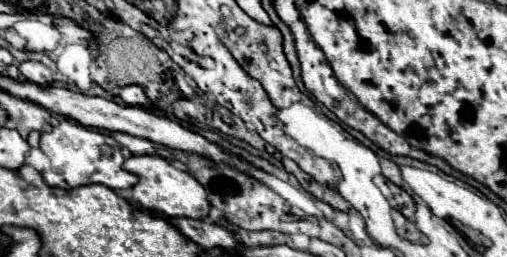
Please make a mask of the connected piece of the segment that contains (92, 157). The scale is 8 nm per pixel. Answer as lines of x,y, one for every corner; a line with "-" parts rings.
62,118
52,132
42,134
40,150
52,162
52,168
42,174
48,186
70,190
70,188
78,188
86,184
102,184
110,190
122,190
122,188
132,188
138,182
134,174
122,168
124,158
120,154
120,144
112,136
86,128
68,118

